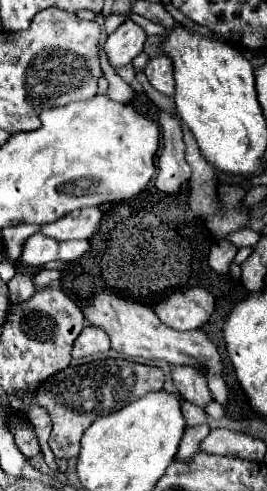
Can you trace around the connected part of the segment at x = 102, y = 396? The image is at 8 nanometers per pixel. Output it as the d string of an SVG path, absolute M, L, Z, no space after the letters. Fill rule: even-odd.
M99 359L77 367L67 367L65 371L47 379L33 401L41 403L49 409L53 419L53 431L49 439L49 447L59 459L73 459L79 455L79 441L85 429L101 415L119 411L121 407L133 403L147 391L157 391L165 383L165 375L159 367L133 363L127 359Z

